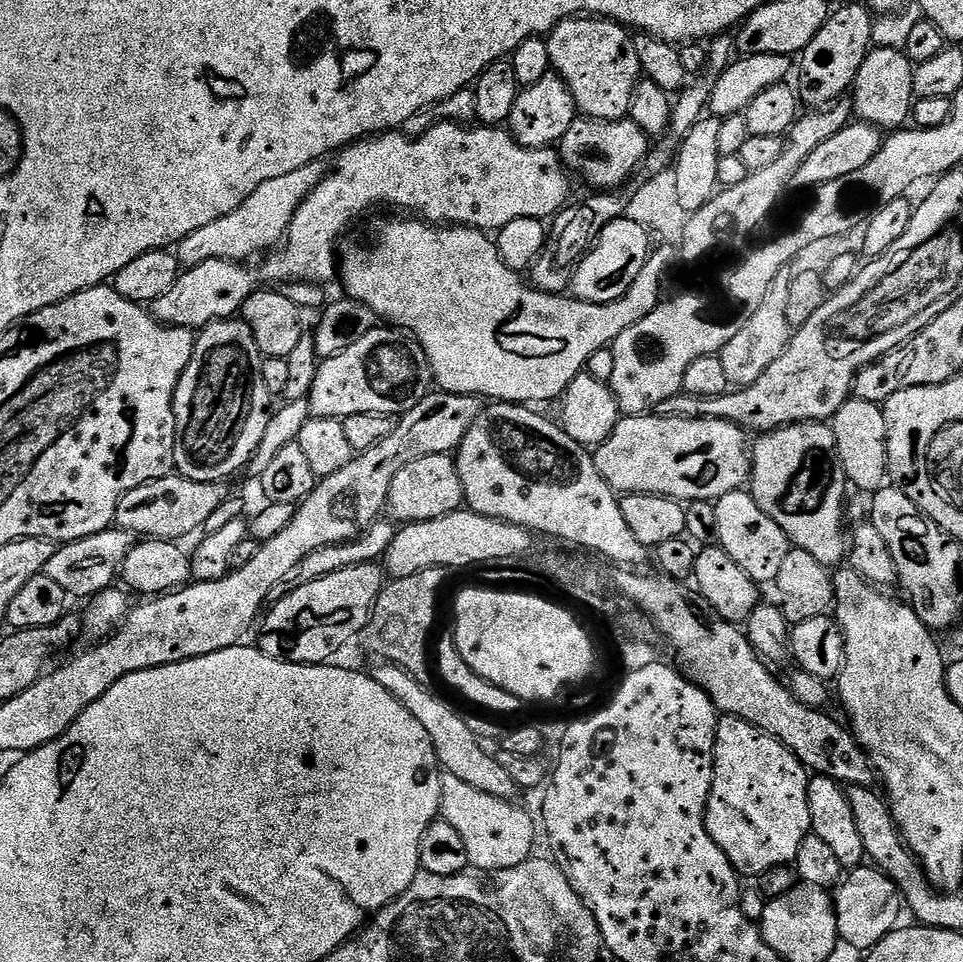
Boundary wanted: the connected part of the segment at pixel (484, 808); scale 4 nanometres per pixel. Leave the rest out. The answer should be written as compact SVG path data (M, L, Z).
M441 771L440 781L442 782L442 798L440 799L440 816L450 826L454 826L454 831L462 838L466 845L466 858L469 865L477 872L501 872L510 870L514 866L522 866L522 862L533 859L532 847L536 844L536 832L538 836L538 824L532 821L532 816L524 808L519 808L519 803L503 800L494 794L482 794L482 790L474 790L474 786L469 786L454 774Z

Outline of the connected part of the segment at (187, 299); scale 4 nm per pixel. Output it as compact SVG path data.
M211 260L181 271L180 276L150 306L153 320L167 324L170 328L199 330L215 320L233 319L243 309L246 298L257 291L256 276L243 263L235 260Z

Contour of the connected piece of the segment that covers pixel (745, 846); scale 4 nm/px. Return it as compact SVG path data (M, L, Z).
M721 715L717 719L714 774L704 821L710 838L718 842L737 873L758 878L774 866L791 865L795 861L798 846L802 846L812 831L808 801L809 779L810 773L804 764L798 762L794 753L770 734L737 716Z

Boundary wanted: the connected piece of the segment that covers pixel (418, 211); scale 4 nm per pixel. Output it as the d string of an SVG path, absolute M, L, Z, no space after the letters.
M449 122L435 124L426 130L426 134L415 139L403 131L393 130L348 145L335 160L336 169L333 172L331 169L330 174L325 175L298 206L282 246L263 257L260 276L268 283L265 285L288 286L293 282L303 282L328 286L331 280L335 281L338 276L336 243L347 234L348 227L371 208L409 208L413 217L432 226L479 228L485 234L492 234L518 218L547 221L569 203L570 176L560 163L559 155L552 148L523 148L503 127L465 126Z

